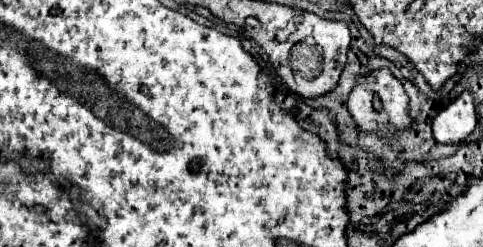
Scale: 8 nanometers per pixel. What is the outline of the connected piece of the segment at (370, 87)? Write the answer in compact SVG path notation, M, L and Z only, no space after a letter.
M380 68L374 70L370 74L358 76L356 84L348 96L348 112L354 118L358 130L362 134L388 134L388 124L392 124L396 130L406 130L414 124L414 118L410 116L410 98L402 86L402 82L388 70L388 68Z

